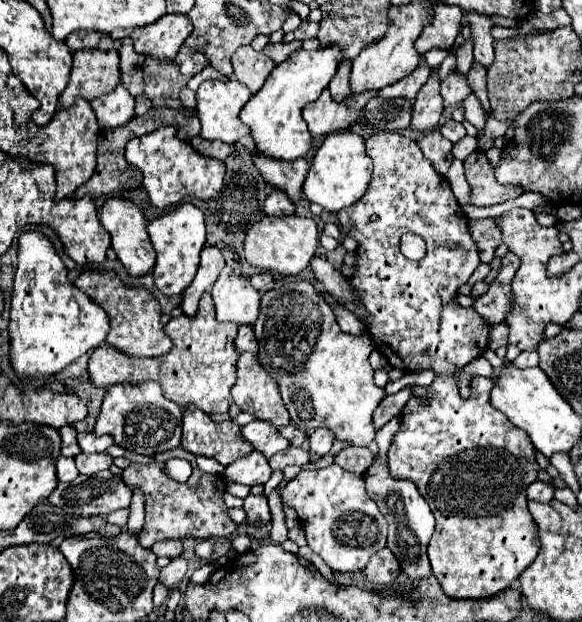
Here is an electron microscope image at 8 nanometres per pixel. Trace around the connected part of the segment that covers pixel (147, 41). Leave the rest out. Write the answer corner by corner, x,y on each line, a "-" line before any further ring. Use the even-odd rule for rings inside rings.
163,16
163,20
157,20
155,24
149,24
147,28
131,28
131,30
115,30
111,32
113,40
123,40
129,36
135,44
135,50
139,54
173,62
179,54
179,48
191,34
193,24
187,20
187,16

